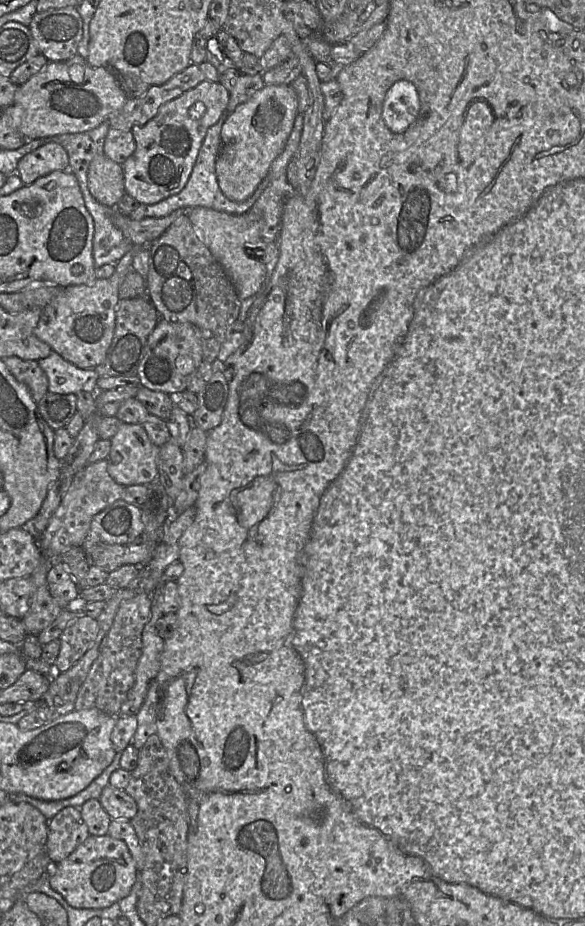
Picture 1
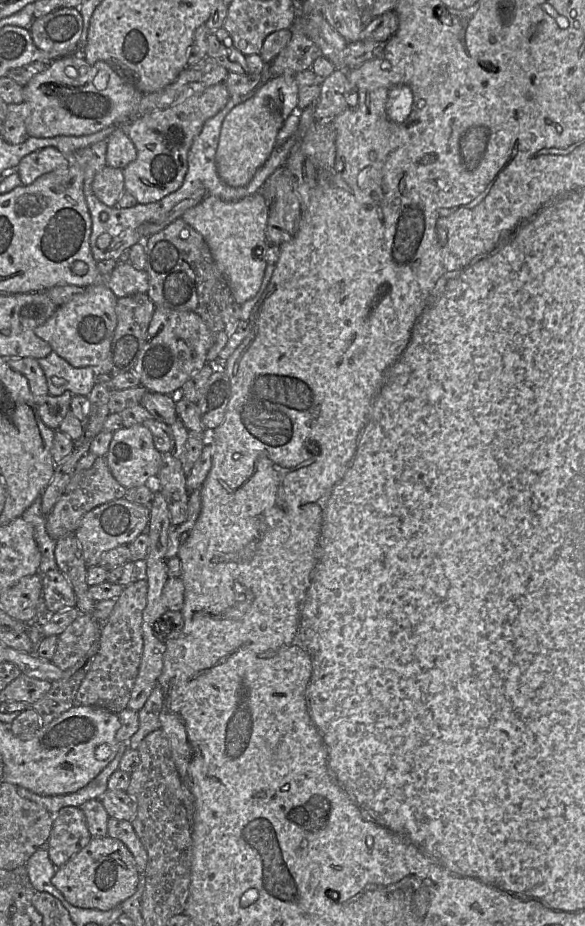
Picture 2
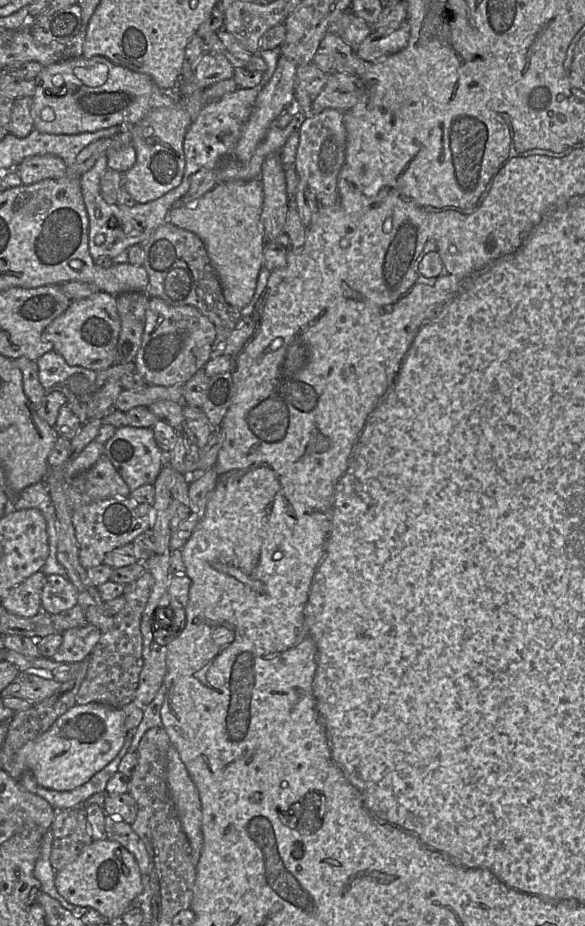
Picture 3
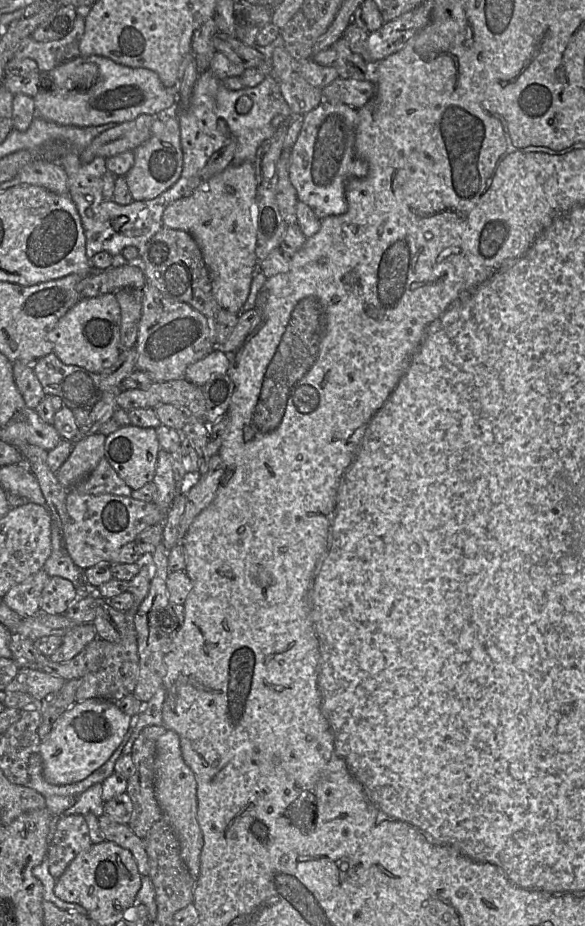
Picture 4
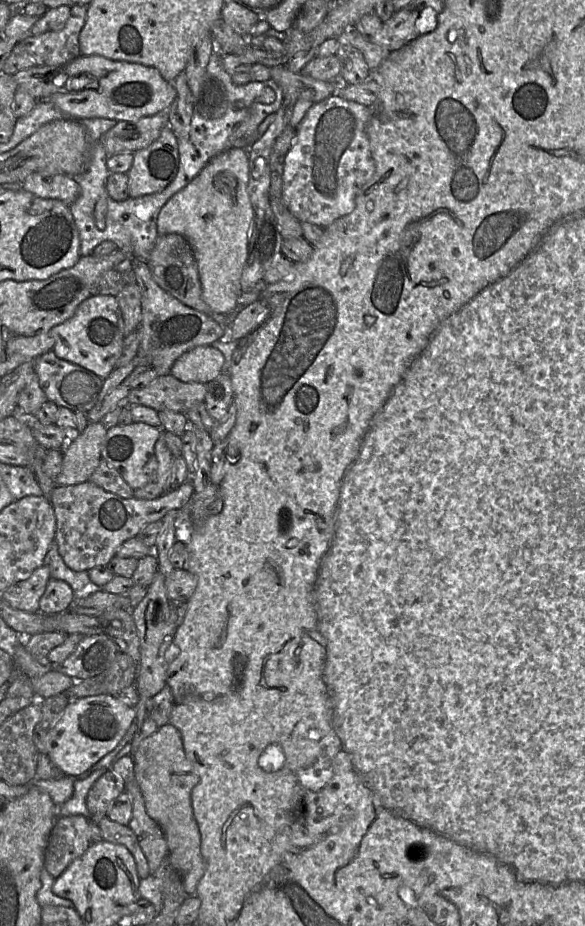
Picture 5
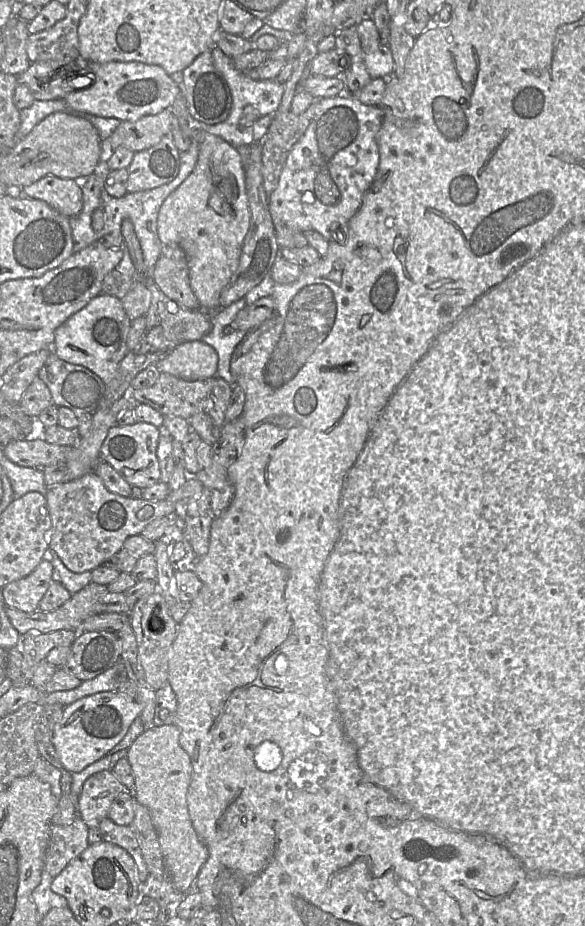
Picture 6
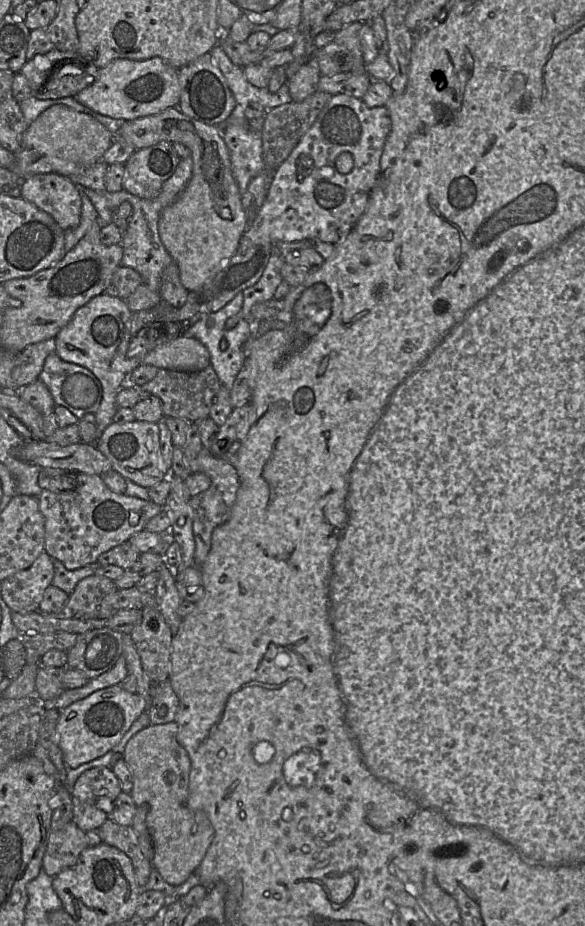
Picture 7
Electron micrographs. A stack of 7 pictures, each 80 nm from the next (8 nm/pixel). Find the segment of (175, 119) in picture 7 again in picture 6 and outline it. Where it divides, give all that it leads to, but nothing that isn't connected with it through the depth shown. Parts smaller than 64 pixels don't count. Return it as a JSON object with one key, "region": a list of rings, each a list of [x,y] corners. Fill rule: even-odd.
{"region":[[[164,109],[156,115],[147,115],[135,121],[122,121],[114,130],[111,136],[102,140],[102,150],[111,152],[119,147],[125,147],[133,152],[146,150],[161,141],[168,134],[171,134],[173,113],[169,109]],[[189,115],[190,138],[198,144],[198,159],[187,179],[163,201],[157,218],[157,232],[164,245],[176,244],[185,252],[190,286],[199,302],[200,310],[216,311],[219,309],[220,295],[237,268],[243,241],[249,228],[250,211],[245,182],[246,172],[239,152],[222,138],[205,131],[203,125],[205,124]]]}

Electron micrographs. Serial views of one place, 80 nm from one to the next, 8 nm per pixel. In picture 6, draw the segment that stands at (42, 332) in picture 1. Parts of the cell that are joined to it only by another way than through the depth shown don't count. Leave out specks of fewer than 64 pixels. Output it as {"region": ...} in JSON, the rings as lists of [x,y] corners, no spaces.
{"region":[[[100,293],[55,330],[53,352],[65,362],[88,368],[108,384],[128,352],[131,322],[121,299]]]}

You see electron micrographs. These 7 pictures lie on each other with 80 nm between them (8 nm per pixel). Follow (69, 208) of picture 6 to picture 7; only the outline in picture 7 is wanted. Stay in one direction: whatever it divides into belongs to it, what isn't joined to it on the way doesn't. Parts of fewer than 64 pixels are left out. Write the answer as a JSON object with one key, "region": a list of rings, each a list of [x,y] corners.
{"region":[[[39,174],[26,178],[22,197],[49,214],[65,232],[78,226],[81,218],[80,190],[67,177]]]}

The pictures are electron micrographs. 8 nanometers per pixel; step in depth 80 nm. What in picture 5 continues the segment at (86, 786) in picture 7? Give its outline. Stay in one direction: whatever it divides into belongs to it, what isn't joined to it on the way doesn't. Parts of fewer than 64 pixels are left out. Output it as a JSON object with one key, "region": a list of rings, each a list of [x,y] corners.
{"region":[[[112,770],[100,776],[86,796],[89,821],[98,824],[106,816],[110,803],[125,791],[125,783]]]}

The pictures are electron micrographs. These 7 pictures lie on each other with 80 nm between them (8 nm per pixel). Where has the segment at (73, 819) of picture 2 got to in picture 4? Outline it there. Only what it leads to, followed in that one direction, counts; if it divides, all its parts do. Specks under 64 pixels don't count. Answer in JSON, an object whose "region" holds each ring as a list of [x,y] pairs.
{"region":[[[61,815],[47,852],[50,874],[59,878],[68,864],[91,844],[83,815]]]}

